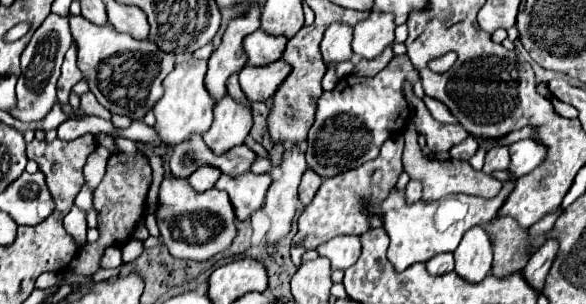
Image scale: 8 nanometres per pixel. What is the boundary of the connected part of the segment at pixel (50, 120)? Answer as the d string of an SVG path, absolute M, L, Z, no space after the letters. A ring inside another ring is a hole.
M55 104L53 108L51 108L51 112L49 112L49 116L47 118L43 118L43 122L29 122L29 124L21 124L21 122L17 122L17 128L19 128L19 132L25 132L25 130L53 130L53 128L57 128L59 124L63 124L65 120L69 120L69 114L65 114L63 110L61 110L61 106L59 104Z

